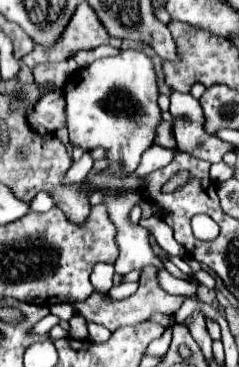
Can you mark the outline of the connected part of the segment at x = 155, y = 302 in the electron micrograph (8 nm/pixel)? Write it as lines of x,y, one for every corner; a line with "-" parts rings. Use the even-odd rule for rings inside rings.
155,267
143,269
143,271
141,271
139,289
137,289
131,297
127,297
127,299
123,299
123,301
113,301
113,299
109,299
107,293
93,293
93,295
87,297
85,301
77,302
75,307
87,321
99,323
99,325
107,327
109,331
115,331
115,329
123,327
123,325
137,325
137,323
143,323
143,321
145,321
149,315
153,315
153,313
173,315
173,313
181,307
181,303
185,301
185,297
165,293
165,291
159,287
159,283
157,283
155,273
157,273

